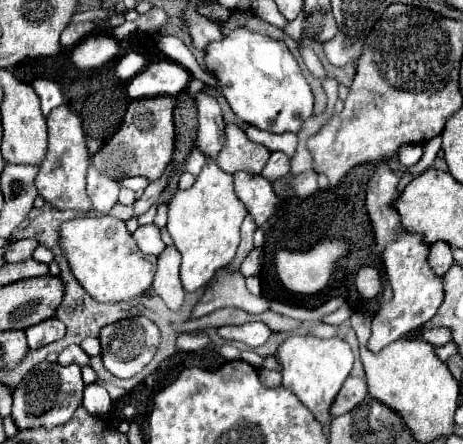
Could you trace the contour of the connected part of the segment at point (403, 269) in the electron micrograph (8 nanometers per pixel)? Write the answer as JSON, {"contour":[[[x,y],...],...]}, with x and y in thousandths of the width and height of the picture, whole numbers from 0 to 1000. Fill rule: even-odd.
{"contour":[[[864,518],[860,541],[842,545],[829,563],[829,613],[847,644],[847,676],[834,680],[803,721],[803,757],[795,766],[795,788],[821,793],[842,770],[877,757],[881,748],[916,734],[955,685],[955,631],[933,613],[924,595],[924,554],[898,527]]]}

